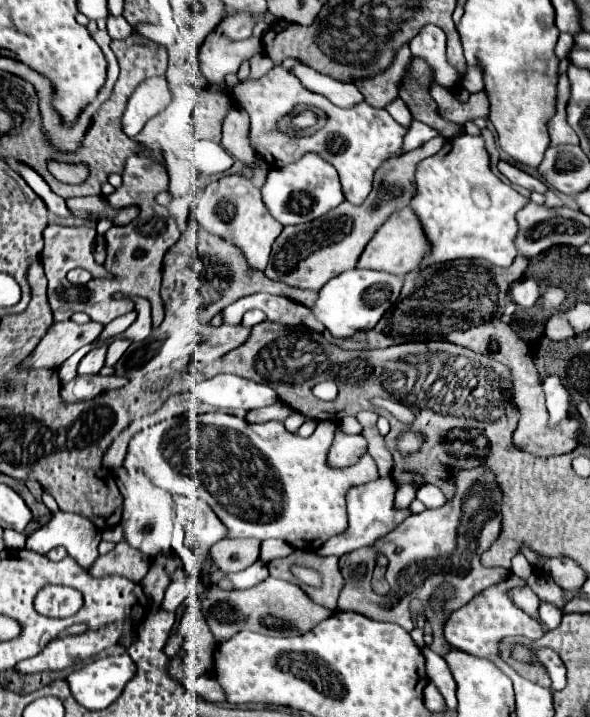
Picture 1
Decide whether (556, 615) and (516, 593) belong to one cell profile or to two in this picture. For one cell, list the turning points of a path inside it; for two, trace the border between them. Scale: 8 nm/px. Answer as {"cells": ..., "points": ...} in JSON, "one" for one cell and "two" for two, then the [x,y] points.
{"cells":"two","points":[[540,601],[539,612],[542,621],[545,623],[545,629]]}

